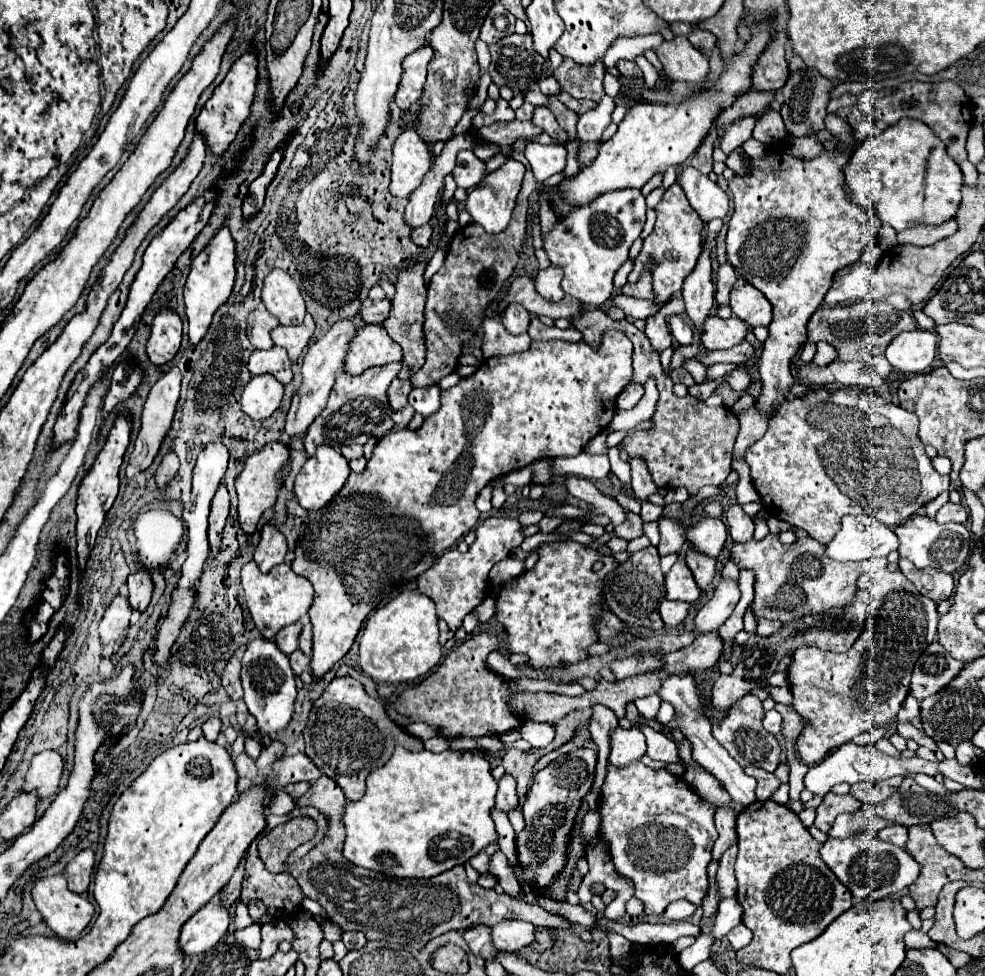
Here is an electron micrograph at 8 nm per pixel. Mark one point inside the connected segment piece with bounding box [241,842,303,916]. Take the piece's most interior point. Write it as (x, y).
(280, 891)

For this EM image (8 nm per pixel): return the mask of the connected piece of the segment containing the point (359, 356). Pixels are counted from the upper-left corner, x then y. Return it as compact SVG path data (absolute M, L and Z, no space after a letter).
M365 324L349 344L345 372L359 376L371 366L385 366L391 362L403 362L401 346L389 338L381 324Z

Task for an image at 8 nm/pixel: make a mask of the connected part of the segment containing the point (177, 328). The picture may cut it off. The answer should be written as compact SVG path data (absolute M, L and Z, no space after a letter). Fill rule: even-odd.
M163 308L157 312L147 340L147 356L155 366L161 366L175 356L181 344L181 330L183 322L175 310Z

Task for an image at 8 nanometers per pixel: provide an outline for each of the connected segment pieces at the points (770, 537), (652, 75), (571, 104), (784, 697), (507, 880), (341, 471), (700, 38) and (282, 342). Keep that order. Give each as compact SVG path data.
M767 534L763 540L735 544L731 558L737 566L751 568L755 572L755 598L753 612L755 616L787 622L795 616L825 612L831 606L845 606L851 602L857 590L857 576L863 572L863 566L857 562L837 562L825 554L825 546L813 538L799 538L793 544L781 544L777 534Z
M639 56L635 62L637 62L637 66L639 66L641 72L643 72L643 80L645 80L645 84L647 84L649 88L655 88L655 82L657 82L657 78L659 78L655 66L653 66L645 56Z
M559 92L559 96L557 96L569 110L573 110L575 114L585 114L587 110L591 110L591 108L595 108L597 106L597 102L589 102L589 100L575 100L573 96L569 96L569 94L565 94L565 92Z
M783 684L783 686L769 686L767 692L769 692L769 696L771 696L775 702L793 706L793 698L791 698L791 692L789 692L789 686L787 686L787 684Z
M500 850L493 854L489 863L489 874L497 878L497 884L511 896L523 896L521 888L513 876L513 868L510 866L507 857Z
M319 446L295 476L295 496L305 510L323 508L351 474L347 460L331 446Z
M695 26L695 28L691 30L691 34L689 34L689 42L691 42L697 50L701 50L703 54L709 54L709 52L715 48L717 38L715 38L711 32L701 30L701 28Z
M307 314L299 326L277 326L271 332L271 338L273 338L275 346L285 348L289 358L295 362L301 356L303 348L309 344L313 330L315 330L315 322L313 322L311 314Z

